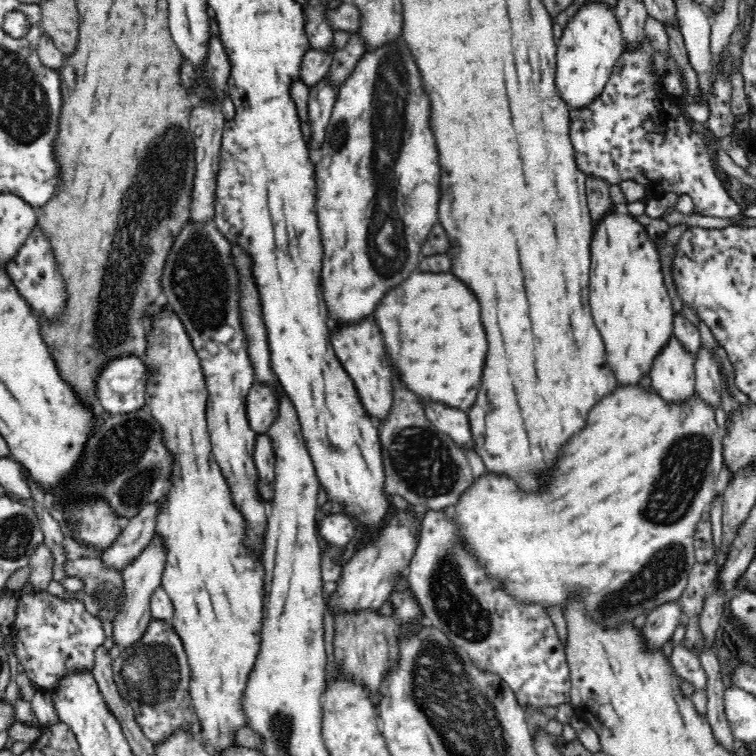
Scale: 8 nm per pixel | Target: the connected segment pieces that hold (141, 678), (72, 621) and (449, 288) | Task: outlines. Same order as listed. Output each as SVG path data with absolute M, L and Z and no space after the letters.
M152 618L139 642L120 651L113 661L113 676L119 692L134 710L135 720L154 745L168 740L178 729L188 729L196 720L189 694L190 665L182 641L165 620Z
M29 580L15 595L17 610L10 634L18 662L37 688L53 692L58 682L71 673L92 673L94 650L105 642L105 635L102 621L86 610L84 602L60 599L47 590L31 588Z
M412 274L378 304L374 318L382 332L391 366L420 401L434 401L468 412L476 400L488 342L474 294L452 274Z

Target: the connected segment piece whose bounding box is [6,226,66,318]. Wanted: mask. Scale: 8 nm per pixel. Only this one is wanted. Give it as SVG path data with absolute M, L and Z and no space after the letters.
M38 226L34 228L26 243L18 248L17 254L6 263L6 273L18 292L22 292L26 302L34 310L40 312L40 316L56 318L62 314L62 310L66 306L64 279L58 273L58 265L54 261L54 252L52 252L50 241L46 239L46 233L42 233L42 229L38 229Z

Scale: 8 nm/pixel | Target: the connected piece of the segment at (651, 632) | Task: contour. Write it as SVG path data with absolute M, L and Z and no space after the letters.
M666 602L647 614L644 626L641 626L641 634L645 638L645 646L651 652L658 652L662 646L672 638L674 630L684 619L680 602Z

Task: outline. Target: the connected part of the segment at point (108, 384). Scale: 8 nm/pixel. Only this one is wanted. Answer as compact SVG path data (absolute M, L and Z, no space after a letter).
M114 356L96 376L96 396L112 415L134 412L145 406L147 366L142 357Z

